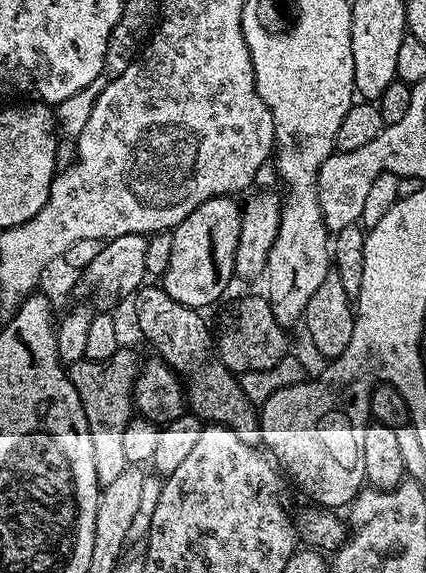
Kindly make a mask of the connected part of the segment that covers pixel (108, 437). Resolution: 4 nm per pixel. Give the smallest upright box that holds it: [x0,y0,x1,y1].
[68,346,140,486]

